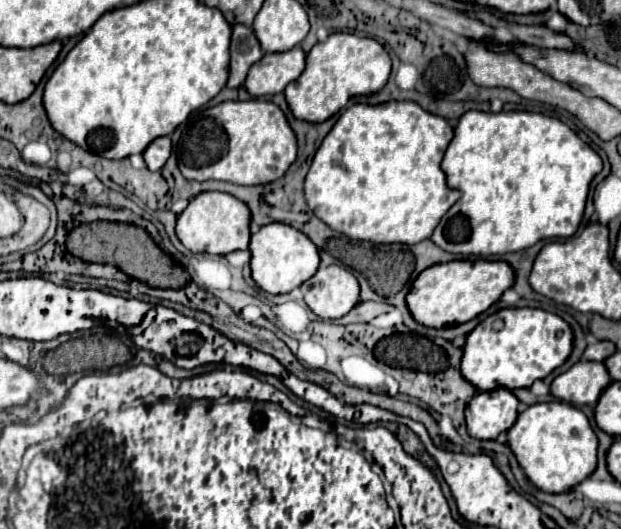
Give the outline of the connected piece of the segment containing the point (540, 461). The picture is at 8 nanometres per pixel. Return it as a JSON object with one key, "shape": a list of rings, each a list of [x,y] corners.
{"shape":[[[551,401],[525,407],[507,435],[509,447],[525,475],[545,493],[567,493],[597,467],[597,435],[593,433],[587,415],[569,403]]]}

